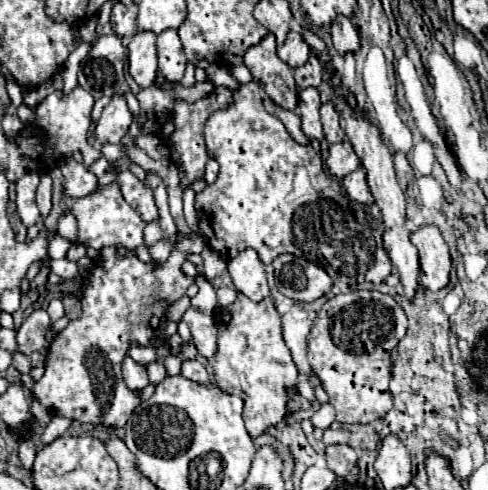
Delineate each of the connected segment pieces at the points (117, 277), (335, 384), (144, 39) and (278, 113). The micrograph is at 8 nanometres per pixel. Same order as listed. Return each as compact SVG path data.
M180 234L176 236L176 242L172 246L170 258L164 264L156 262L142 262L134 254L132 256L120 256L118 246L102 248L98 258L94 260L94 266L90 270L90 276L84 276L84 290L80 292L80 304L82 304L82 316L76 320L70 320L68 326L56 334L56 338L50 344L48 360L46 360L46 372L44 376L34 384L34 396L54 414L60 414L64 418L72 418L78 422L90 422L90 424L104 424L112 428L126 426L130 414L140 404L140 398L136 392L128 390L124 386L122 378L122 362L130 350L130 344L136 342L138 346L152 348L154 338L158 338L160 328L166 320L166 310L176 298L182 298L190 284L194 284L194 278L186 276L182 272L182 264L186 262L188 254L200 254L204 248L204 240L196 234Z
M356 290L352 294L340 294L318 310L312 332L308 334L308 360L336 410L338 422L370 424L392 408L392 394L388 390L390 352L404 334L404 310L392 296L380 292Z
M138 32L128 44L128 72L140 88L148 88L156 80L156 34Z
M264 96L264 106L266 106L266 110L268 110L272 116L276 116L276 118L282 120L282 124L284 124L286 130L288 130L288 134L290 134L298 144L308 144L308 142L310 142L310 140L304 136L304 132L302 132L302 128L300 128L300 118L298 118L294 112L280 108L280 106L274 104L268 96Z

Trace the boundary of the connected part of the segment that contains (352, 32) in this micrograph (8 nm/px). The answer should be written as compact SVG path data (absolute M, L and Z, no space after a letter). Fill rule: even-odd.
M338 16L338 18L332 22L330 34L332 34L334 48L336 48L340 54L356 52L356 50L360 48L358 30L354 28L354 24L352 24L346 16Z

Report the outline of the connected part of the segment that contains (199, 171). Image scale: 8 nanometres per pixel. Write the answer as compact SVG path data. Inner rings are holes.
M214 88L214 92L202 100L198 100L196 104L186 104L186 102L176 102L176 110L174 110L174 134L172 134L172 156L176 156L178 164L180 164L180 172L182 172L182 188L190 186L196 178L204 176L204 138L202 138L202 128L204 122L208 120L208 116L218 110L218 108L226 108L232 102L232 94L228 88Z

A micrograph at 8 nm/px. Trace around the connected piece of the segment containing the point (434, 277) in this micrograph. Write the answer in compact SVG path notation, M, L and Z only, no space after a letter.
M420 226L410 234L412 244L420 254L420 284L432 292L448 284L450 254L448 246L436 226Z

